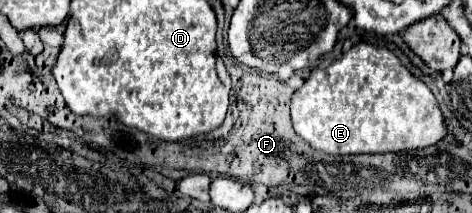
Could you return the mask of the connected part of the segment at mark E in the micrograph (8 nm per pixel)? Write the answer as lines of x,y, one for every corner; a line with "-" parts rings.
368,42
352,46
328,68
314,68
310,72
304,86
292,96
292,122
298,136
302,136
314,150
326,154
406,152
432,146
448,134
444,126
444,114
438,108
430,88
422,80
414,78
388,48

